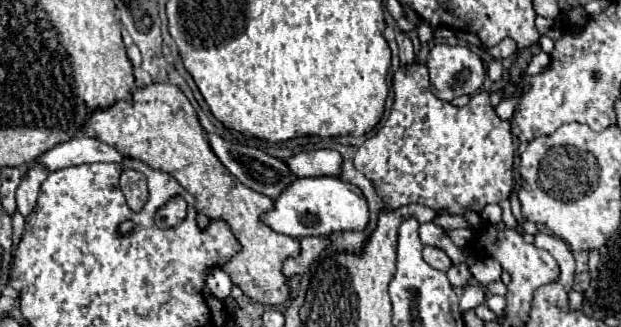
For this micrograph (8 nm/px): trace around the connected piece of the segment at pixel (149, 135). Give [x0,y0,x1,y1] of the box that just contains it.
[85,84,299,306]

